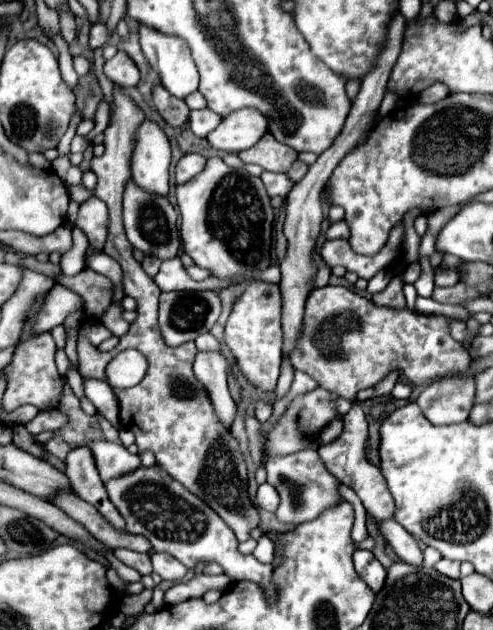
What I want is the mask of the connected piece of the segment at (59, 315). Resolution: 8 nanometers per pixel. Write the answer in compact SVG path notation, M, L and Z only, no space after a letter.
M55 284L51 290L49 290L49 296L47 296L47 304L43 306L43 312L39 312L39 320L35 322L35 332L42 334L49 332L51 328L59 326L65 322L65 318L71 314L71 312L77 312L77 310L85 310L85 304L83 304L83 298L77 296L73 290L61 286L61 284Z

